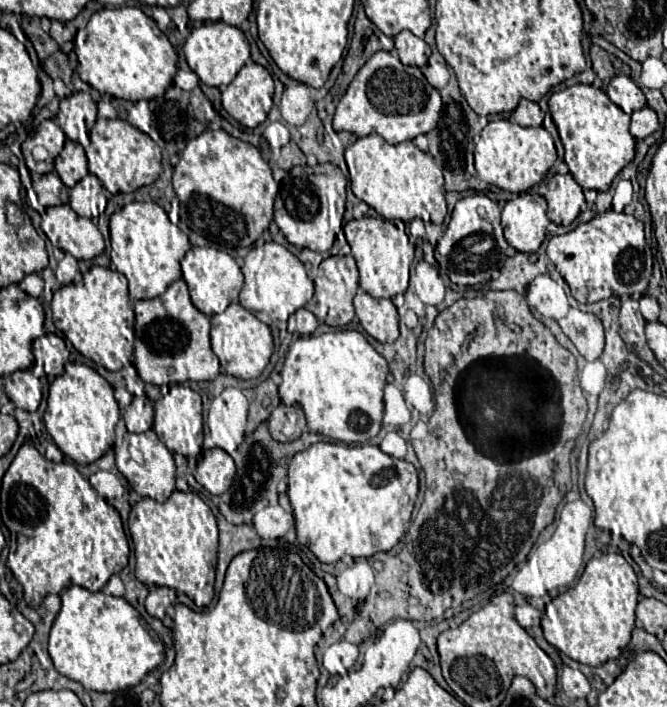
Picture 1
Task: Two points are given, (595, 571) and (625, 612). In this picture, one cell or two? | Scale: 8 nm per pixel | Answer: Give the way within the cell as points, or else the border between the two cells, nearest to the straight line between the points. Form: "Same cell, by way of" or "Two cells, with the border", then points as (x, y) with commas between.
Same cell, by way of (611, 616)

